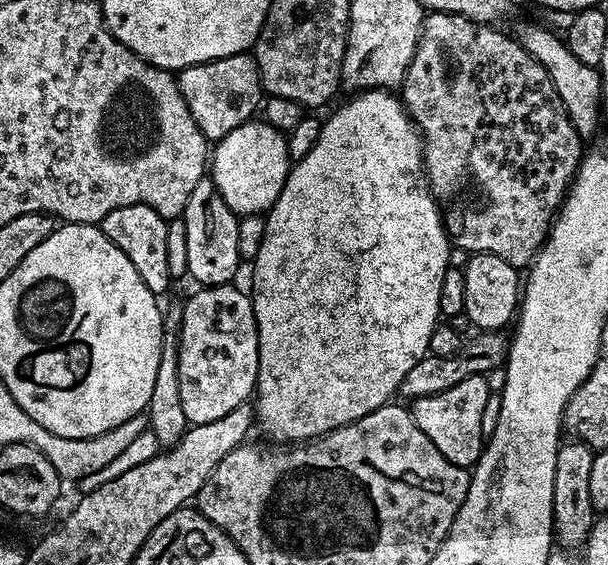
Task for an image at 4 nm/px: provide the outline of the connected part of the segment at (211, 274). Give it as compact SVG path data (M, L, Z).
M206 178L191 190L191 198L187 198L183 217L187 230L187 276L197 286L227 284L234 278L237 267L243 264L239 254L238 215L223 202L219 190L212 178Z

